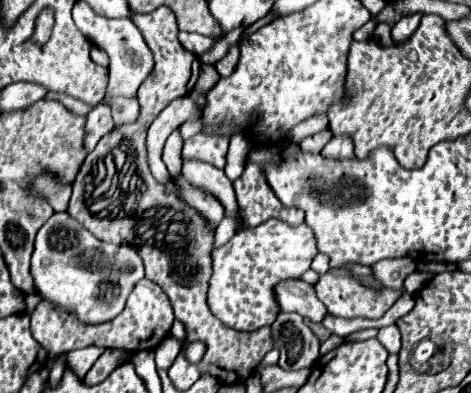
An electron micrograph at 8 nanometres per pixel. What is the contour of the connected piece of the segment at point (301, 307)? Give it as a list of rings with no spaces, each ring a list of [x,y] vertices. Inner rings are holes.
[[[286,279],[276,285],[276,301],[280,311],[294,311],[310,321],[322,321],[326,307],[316,297],[314,285],[302,279]]]

